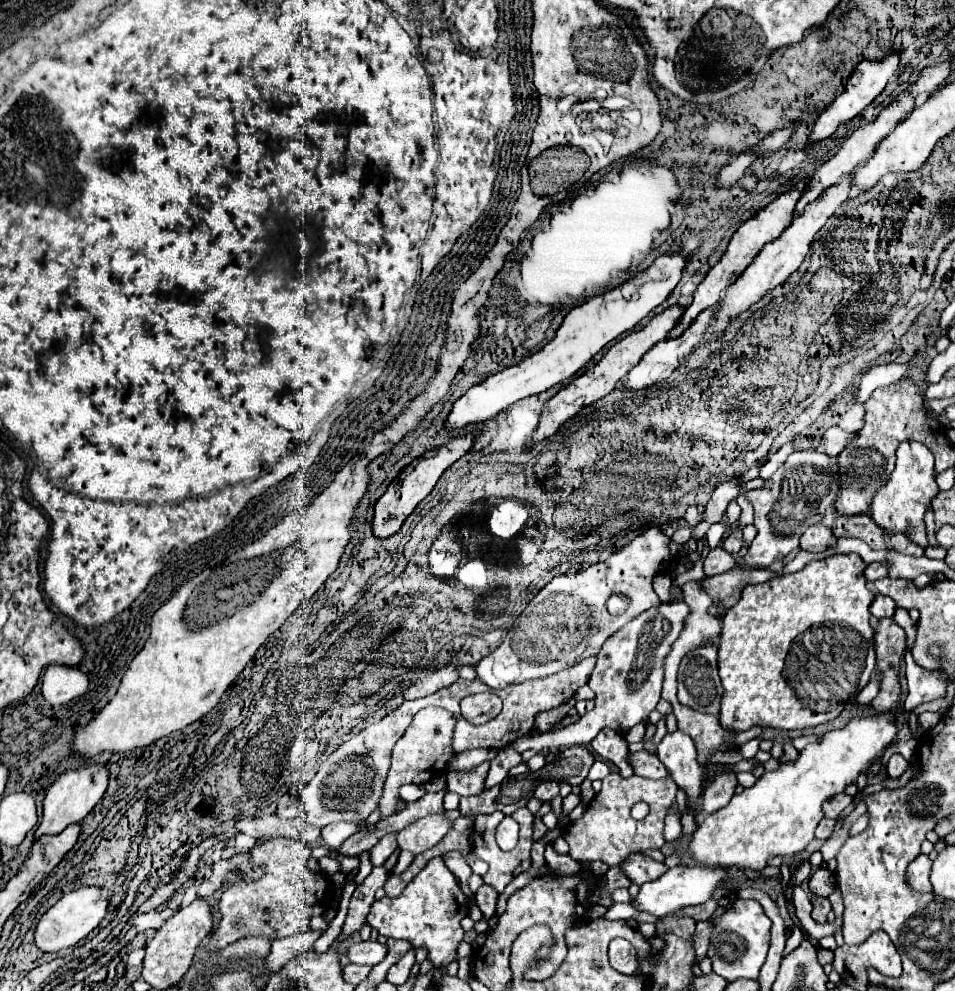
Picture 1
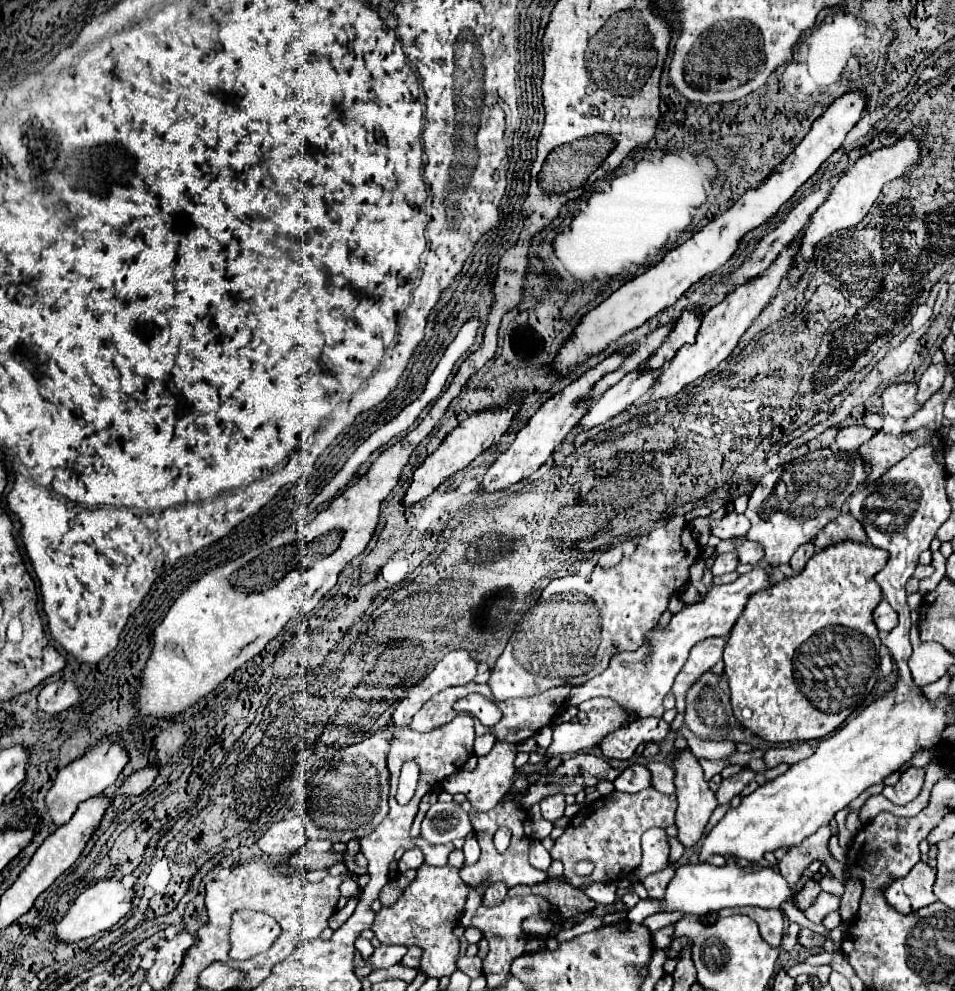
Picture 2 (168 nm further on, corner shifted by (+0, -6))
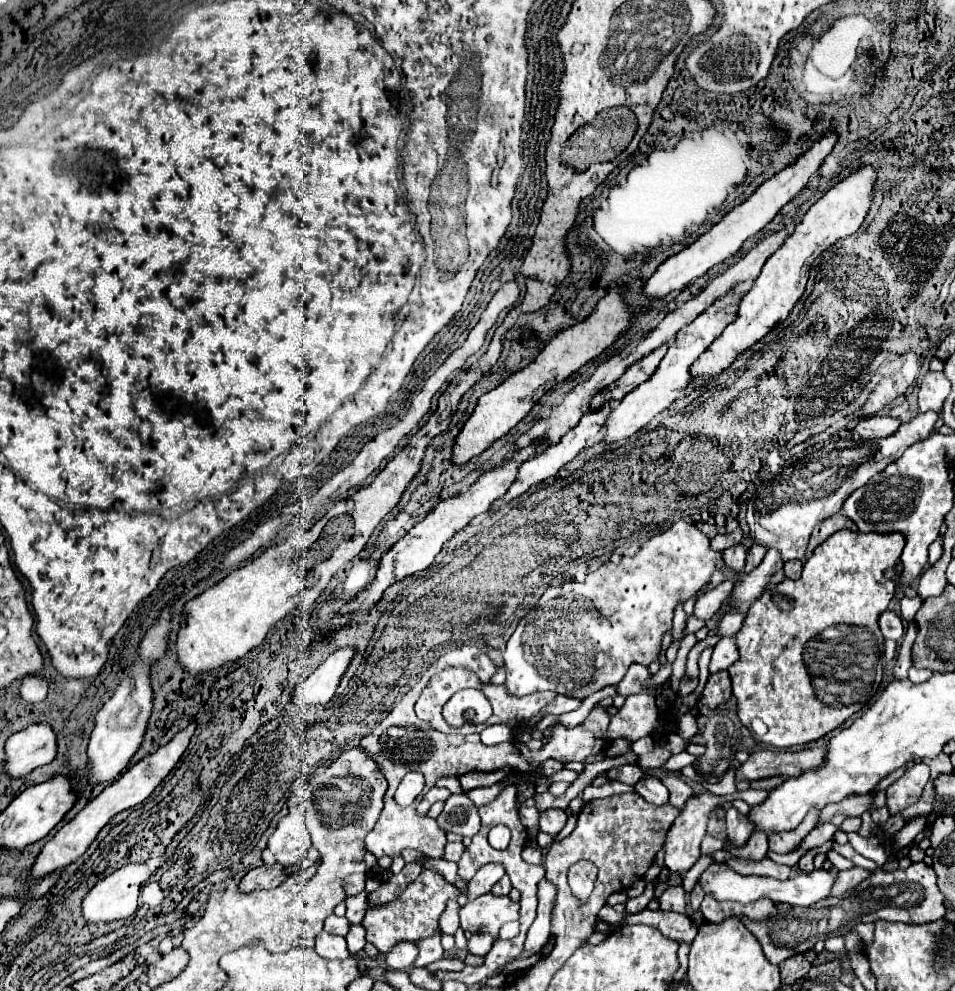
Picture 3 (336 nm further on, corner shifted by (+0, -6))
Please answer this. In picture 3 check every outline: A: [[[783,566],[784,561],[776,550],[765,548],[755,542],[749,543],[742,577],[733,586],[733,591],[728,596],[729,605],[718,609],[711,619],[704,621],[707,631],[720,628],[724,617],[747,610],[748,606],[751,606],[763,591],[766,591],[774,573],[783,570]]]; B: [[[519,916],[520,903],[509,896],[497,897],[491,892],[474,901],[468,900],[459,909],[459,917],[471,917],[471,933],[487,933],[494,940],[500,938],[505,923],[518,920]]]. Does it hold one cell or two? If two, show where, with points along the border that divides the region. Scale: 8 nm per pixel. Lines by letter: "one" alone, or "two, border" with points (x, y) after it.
A: two, border (768, 548), (760, 562), (752, 570), (743, 573)
B: one

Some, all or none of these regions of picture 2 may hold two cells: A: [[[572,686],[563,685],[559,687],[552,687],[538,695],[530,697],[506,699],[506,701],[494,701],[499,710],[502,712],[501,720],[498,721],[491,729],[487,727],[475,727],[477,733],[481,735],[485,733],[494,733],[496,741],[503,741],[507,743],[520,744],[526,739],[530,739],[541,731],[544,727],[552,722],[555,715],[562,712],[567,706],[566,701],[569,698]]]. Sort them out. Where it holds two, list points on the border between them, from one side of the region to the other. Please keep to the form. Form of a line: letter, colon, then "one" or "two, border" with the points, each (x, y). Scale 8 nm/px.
A: one

